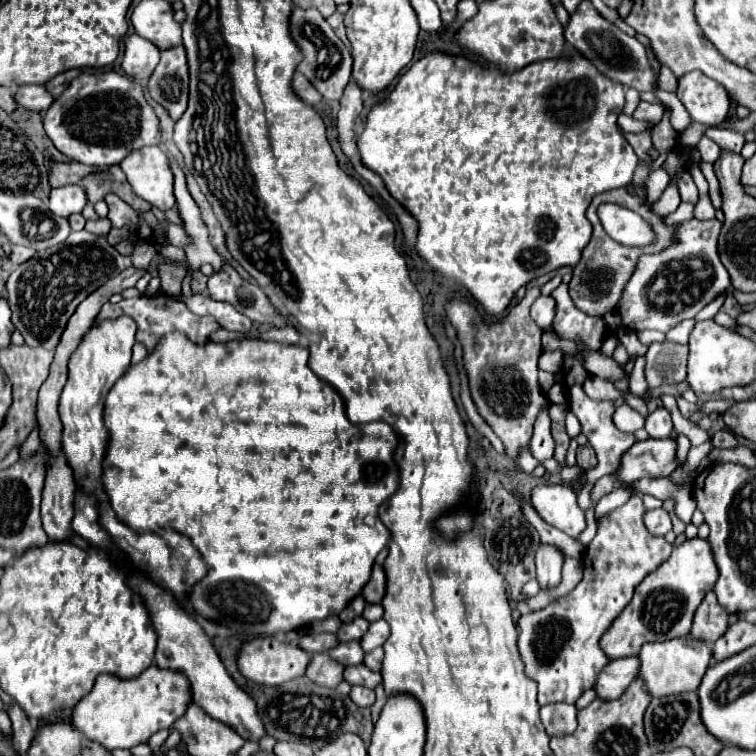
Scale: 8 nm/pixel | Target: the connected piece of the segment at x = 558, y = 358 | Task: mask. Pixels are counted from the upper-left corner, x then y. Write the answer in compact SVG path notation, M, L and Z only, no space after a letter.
M544 351L540 357L540 369L552 373L562 371L562 357L564 357L562 351Z

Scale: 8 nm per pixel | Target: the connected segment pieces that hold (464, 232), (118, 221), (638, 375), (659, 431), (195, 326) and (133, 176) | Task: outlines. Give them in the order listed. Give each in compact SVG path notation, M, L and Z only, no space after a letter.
M430 51L410 65L410 69L400 77L398 85L390 95L378 103L366 119L364 133L358 139L358 151L362 163L372 171L380 173L392 197L402 203L418 219L418 241L416 249L426 261L430 271L438 273L442 279L454 279L458 285L466 287L468 293L490 313L500 315L512 301L514 293L528 281L554 271L562 265L576 265L580 253L592 237L592 223L586 219L586 209L594 195L626 187L632 181L634 169L638 165L638 155L628 145L626 137L618 127L618 115L624 109L624 87L602 77L598 69L590 65L580 53L568 53L558 59L544 59L530 63L514 73L502 73L498 67L484 67L466 57Z
M108 193L106 197L108 203L108 219L112 221L112 227L130 227L134 223L138 223L138 215L134 209L130 209L130 205L126 201L122 201L120 197L116 197L114 193Z
M638 357L636 365L634 365L634 373L630 377L630 393L636 397L642 397L646 393L646 389L648 389L648 385L644 379L644 357Z
M662 407L662 409L656 409L654 413L648 415L644 429L646 429L648 435L654 437L654 439L670 437L670 431L672 431L672 419L670 419L670 413L668 413L664 407Z
M160 293L160 295L154 295L154 297L136 297L136 299L122 299L120 303L106 303L102 305L96 321L104 321L104 319L118 319L122 315L128 315L136 321L138 325L138 331L136 331L136 341L144 343L146 349L154 349L154 345L158 345L158 341L162 341L162 337L166 333L172 333L172 331L180 331L184 333L190 341L194 341L196 345L204 345L204 341L210 339L212 333L220 331L222 327L218 325L218 321L214 321L214 317L198 317L194 313L190 313L190 309L186 309L186 303L172 297L172 295L166 295L166 293Z
M158 145L130 153L120 167L126 173L134 193L150 205L156 205L160 211L168 211L176 203L172 193L174 175L166 153Z

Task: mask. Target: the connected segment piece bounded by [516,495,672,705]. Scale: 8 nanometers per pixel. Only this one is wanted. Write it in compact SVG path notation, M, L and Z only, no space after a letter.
M632 495L632 499L630 499L626 505L622 505L620 509L616 509L616 511L610 513L610 515L600 517L600 519L598 519L598 533L596 533L596 537L592 539L592 543L588 545L586 555L584 555L584 577L582 577L582 581L576 585L576 589L570 591L566 597L560 597L558 601L554 601L554 603L550 603L548 607L540 609L540 611L526 611L526 613L520 615L518 623L516 623L516 625L518 625L518 651L520 651L520 657L522 657L522 661L524 661L524 673L526 673L526 677L530 677L530 679L534 679L534 681L538 683L538 703L540 703L540 705L558 703L558 701L562 701L562 703L576 703L578 697L580 697L586 689L592 689L596 675L598 675L600 669L610 661L610 659L604 655L604 651L600 649L598 639L600 639L602 633L612 625L612 621L622 613L622 609L630 603L632 593L634 593L634 587L636 587L636 585L638 585L638 583L640 583L640 581L650 573L650 571L654 571L660 563L664 563L664 561L670 557L670 553L672 553L672 545L670 545L664 537L654 537L654 535L646 533L646 525L644 525L644 521L642 521L644 513L646 513L646 507L644 507L640 495Z

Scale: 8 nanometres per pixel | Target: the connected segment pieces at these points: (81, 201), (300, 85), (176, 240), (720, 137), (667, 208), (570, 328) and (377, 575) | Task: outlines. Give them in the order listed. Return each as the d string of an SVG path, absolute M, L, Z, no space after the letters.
M82 185L58 187L58 189L52 189L50 193L50 211L60 217L80 213L86 203L88 203L88 197Z
M294 73L294 91L298 93L298 97L300 99L304 99L306 103L310 103L310 105L318 105L318 103L322 103L322 95L318 93L318 89L314 89L314 85L310 85L310 81L306 81L306 77L302 77L302 73Z
M168 225L168 241L170 241L170 245L174 245L174 247L184 247L184 245L190 243L190 241L188 241L188 235L186 235L184 229L178 227L178 225Z
M706 129L706 137L710 137L720 149L742 149L744 137L730 129Z
M672 181L661 197L652 204L652 211L662 217L674 212L681 202L675 181Z
M560 283L550 295L556 301L556 315L554 315L554 323L552 323L554 331L562 339L576 341L580 351L582 351L582 347L598 349L608 335L608 327L606 327L604 319L582 313L574 305L566 283Z
M374 565L372 569L372 577L370 581L364 585L362 589L362 595L368 603L380 603L382 597L386 595L386 573L384 573L384 567L382 565Z

